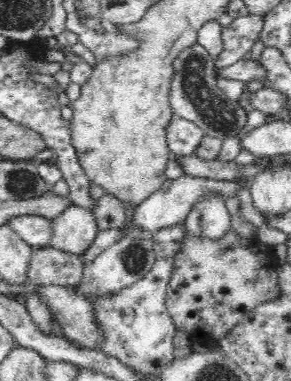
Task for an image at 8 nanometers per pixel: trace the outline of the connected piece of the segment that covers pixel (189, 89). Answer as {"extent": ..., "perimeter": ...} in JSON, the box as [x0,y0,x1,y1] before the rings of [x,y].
{"extent":[170,44,246,141],"perimeter":[[[194,44],[174,60],[175,73],[170,88],[170,106],[174,118],[195,122],[199,128],[210,134],[218,132],[222,141],[236,137],[246,124],[246,111],[238,103],[226,98],[223,90],[217,88],[214,68],[215,59],[202,46]]]}

